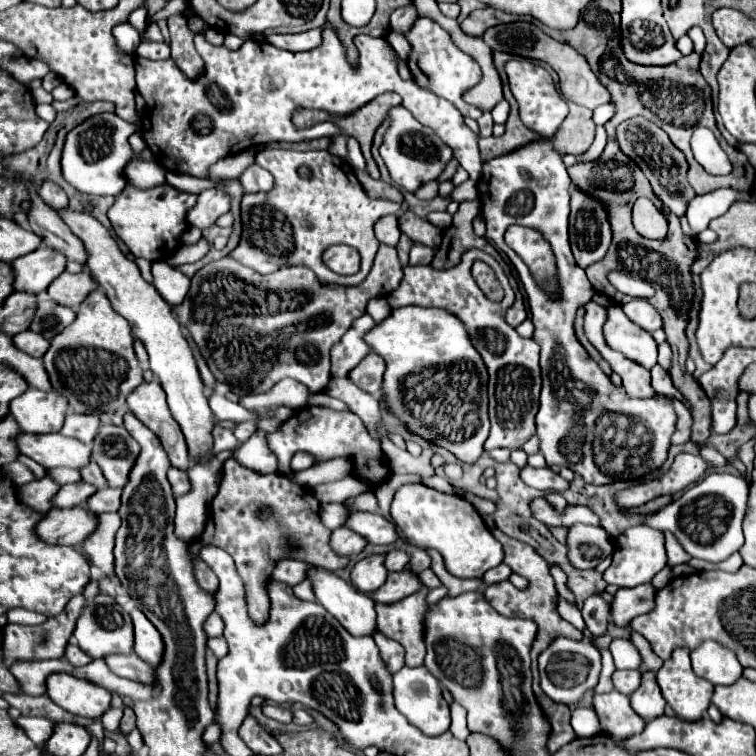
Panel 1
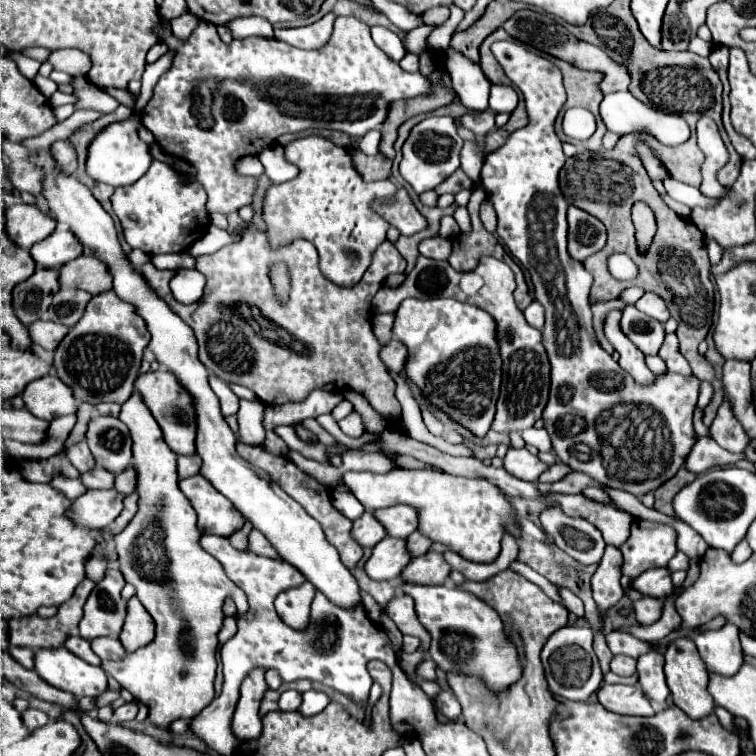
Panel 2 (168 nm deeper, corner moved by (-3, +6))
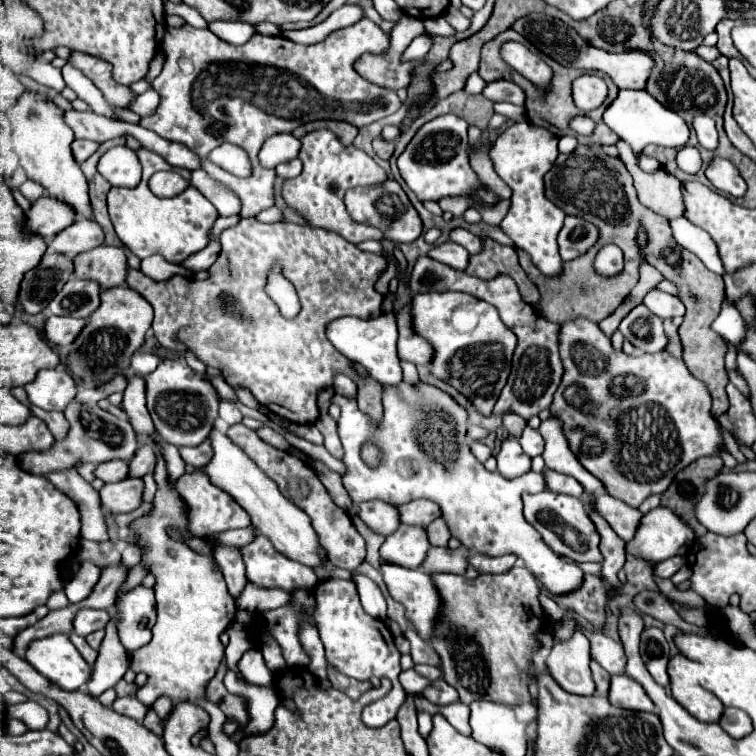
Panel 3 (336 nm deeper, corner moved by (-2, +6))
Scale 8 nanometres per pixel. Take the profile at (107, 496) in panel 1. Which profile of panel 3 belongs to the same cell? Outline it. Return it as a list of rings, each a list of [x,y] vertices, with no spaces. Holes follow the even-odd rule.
[[[144,445],[144,447],[140,447],[140,449],[136,451],[136,455],[132,457],[128,477],[144,477],[146,473],[152,473],[152,471],[154,471],[154,465],[156,465],[156,457],[154,457],[152,447]]]

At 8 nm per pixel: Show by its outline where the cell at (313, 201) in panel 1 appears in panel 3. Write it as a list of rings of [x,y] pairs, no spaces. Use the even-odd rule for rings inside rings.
[[[320,129],[320,131],[312,131],[308,135],[304,135],[300,139],[302,147],[298,157],[304,163],[302,173],[296,179],[288,179],[282,185],[282,197],[286,201],[286,205],[290,209],[296,209],[310,227],[316,229],[326,229],[326,231],[334,231],[340,237],[344,237],[346,241],[358,245],[362,241],[368,239],[384,239],[384,233],[378,231],[376,227],[364,225],[364,223],[356,223],[344,205],[344,193],[352,187],[370,187],[370,185],[378,185],[386,181],[386,173],[384,169],[372,159],[368,157],[364,151],[356,149],[356,147],[344,147],[336,135],[328,129]]]

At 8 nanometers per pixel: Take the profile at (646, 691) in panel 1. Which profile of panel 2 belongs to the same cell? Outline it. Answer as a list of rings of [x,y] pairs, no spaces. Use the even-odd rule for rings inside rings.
[[[647,651],[637,659],[637,673],[639,673],[641,689],[651,701],[659,701],[659,703],[663,703],[669,695],[663,663],[665,659],[659,651]]]

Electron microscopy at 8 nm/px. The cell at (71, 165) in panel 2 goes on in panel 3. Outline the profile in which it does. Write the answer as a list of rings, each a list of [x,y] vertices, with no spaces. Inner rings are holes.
[[[74,139],[72,141],[72,155],[78,163],[86,161],[96,149],[98,149],[98,143],[94,143],[94,141],[88,141],[88,139]]]

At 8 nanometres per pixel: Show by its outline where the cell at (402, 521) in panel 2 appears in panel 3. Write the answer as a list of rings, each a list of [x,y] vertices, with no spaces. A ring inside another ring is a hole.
[[[428,499],[410,501],[406,505],[400,505],[398,511],[400,511],[400,523],[418,525],[418,527],[428,527],[428,523],[432,523],[432,519],[440,517],[438,505]]]

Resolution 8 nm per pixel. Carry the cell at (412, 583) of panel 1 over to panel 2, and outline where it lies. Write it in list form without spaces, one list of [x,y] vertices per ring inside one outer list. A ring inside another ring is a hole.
[[[427,551],[425,555],[419,555],[409,563],[409,567],[403,571],[401,579],[407,583],[429,583],[429,585],[443,585],[449,579],[449,563],[443,559],[443,553]]]

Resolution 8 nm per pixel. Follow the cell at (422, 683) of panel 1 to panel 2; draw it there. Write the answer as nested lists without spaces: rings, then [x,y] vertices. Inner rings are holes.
[[[439,693],[435,699],[435,707],[449,719],[455,721],[461,717],[461,705],[453,693]]]

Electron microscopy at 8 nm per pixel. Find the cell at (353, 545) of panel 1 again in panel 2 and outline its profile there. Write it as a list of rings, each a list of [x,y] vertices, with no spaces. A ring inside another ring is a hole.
[[[365,511],[363,517],[353,521],[353,537],[361,543],[361,547],[373,547],[387,535],[385,527],[377,521],[373,511]]]

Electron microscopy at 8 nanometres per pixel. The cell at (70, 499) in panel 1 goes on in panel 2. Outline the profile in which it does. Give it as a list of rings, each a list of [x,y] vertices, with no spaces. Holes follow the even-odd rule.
[[[95,467],[81,475],[81,481],[89,489],[111,489],[115,485],[115,475],[103,467]]]

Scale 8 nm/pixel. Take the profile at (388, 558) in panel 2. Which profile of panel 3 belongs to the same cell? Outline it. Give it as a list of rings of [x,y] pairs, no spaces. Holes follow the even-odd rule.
[[[400,525],[380,547],[380,559],[384,563],[400,563],[400,567],[418,569],[426,557],[430,543],[424,527]]]

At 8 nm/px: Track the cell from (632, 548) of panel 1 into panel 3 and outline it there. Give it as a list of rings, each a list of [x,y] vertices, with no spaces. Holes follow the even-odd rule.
[[[656,507],[646,513],[632,541],[626,543],[626,553],[650,563],[660,563],[674,555],[686,555],[696,541],[692,529],[666,507]]]

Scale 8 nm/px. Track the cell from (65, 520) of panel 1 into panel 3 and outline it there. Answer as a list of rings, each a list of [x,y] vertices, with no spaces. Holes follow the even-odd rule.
[[[124,479],[120,483],[108,483],[100,489],[100,505],[104,513],[120,515],[140,507],[142,479]]]

